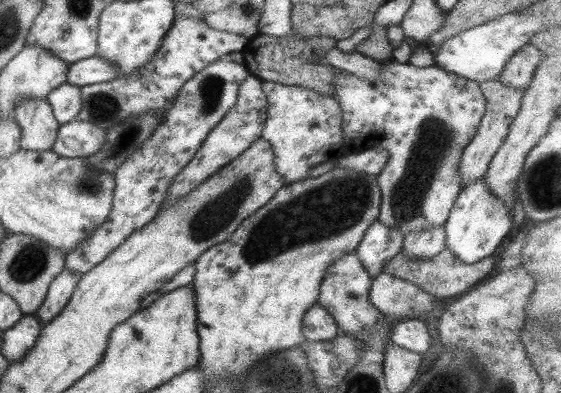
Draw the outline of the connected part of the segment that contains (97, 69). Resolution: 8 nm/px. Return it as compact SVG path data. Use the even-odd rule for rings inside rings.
M92 56L69 64L65 83L81 88L95 83L112 81L117 78L117 73L117 65Z

